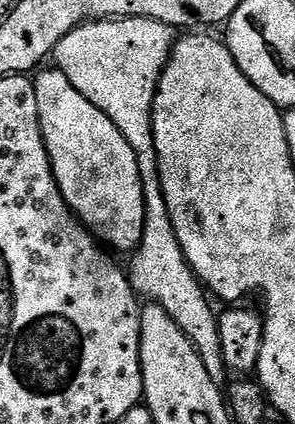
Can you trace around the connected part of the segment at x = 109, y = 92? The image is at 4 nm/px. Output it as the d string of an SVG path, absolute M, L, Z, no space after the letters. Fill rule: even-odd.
M148 18L84 23L58 42L53 63L72 82L73 89L85 97L85 101L97 105L97 109L101 109L101 113L105 113L105 117L109 117L109 121L121 129L121 137L129 141L137 156L137 169L141 169L141 185L145 197L145 225L143 236L133 255L135 260L129 266L131 288L136 295L165 309L165 313L177 321L181 333L185 333L185 337L197 349L201 361L205 361L209 377L213 377L216 385L223 389L228 386L229 372L221 353L217 311L216 308L211 308L212 300L208 292L187 263L187 253L181 239L179 243L180 232L173 229L159 180L157 147L151 128L151 110L157 85L176 42L176 28Z

